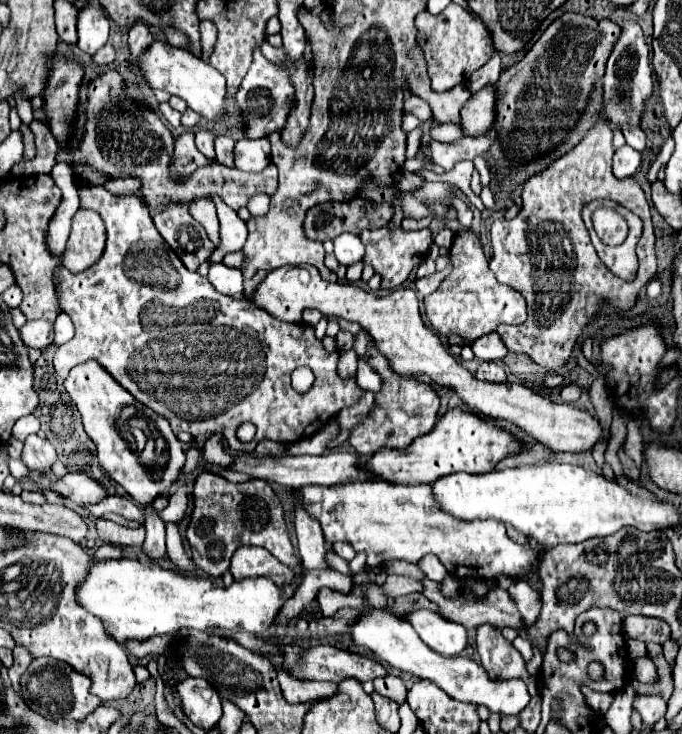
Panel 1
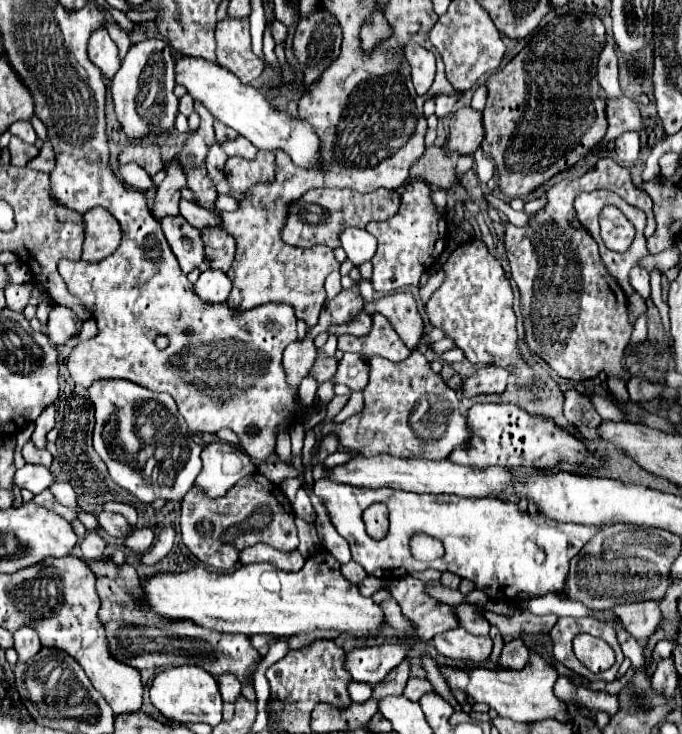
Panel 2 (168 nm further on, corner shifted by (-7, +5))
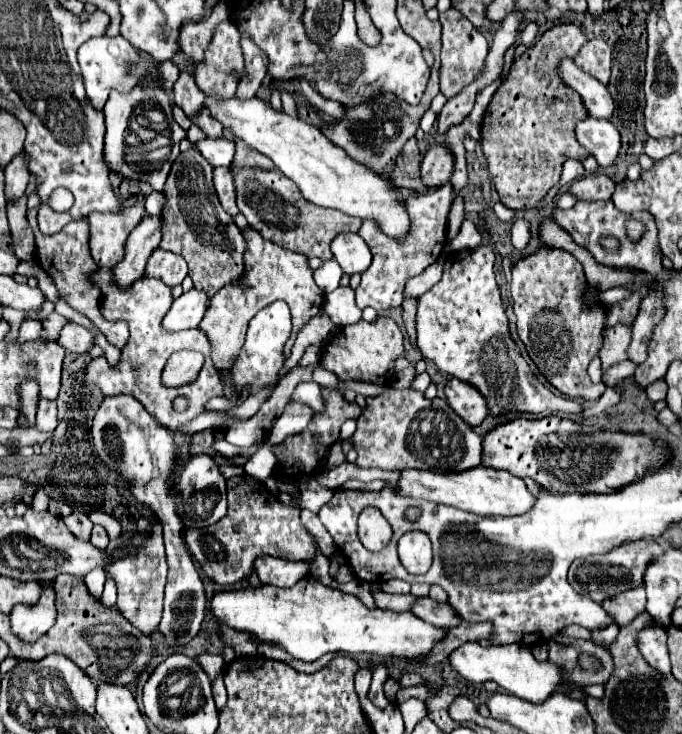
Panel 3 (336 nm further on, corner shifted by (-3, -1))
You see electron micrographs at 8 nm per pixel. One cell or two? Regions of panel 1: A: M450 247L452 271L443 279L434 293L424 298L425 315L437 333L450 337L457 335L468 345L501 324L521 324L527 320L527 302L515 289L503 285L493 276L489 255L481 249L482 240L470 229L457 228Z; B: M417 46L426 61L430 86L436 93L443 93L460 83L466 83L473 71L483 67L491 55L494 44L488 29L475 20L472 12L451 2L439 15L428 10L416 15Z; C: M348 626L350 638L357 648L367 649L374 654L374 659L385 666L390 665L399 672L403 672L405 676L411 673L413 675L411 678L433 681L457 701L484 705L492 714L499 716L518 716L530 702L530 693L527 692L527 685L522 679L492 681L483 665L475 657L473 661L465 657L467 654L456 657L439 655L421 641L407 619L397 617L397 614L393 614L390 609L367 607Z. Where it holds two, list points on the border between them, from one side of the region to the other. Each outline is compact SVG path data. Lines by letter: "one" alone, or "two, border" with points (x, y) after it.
A: one
B: one
C: one

